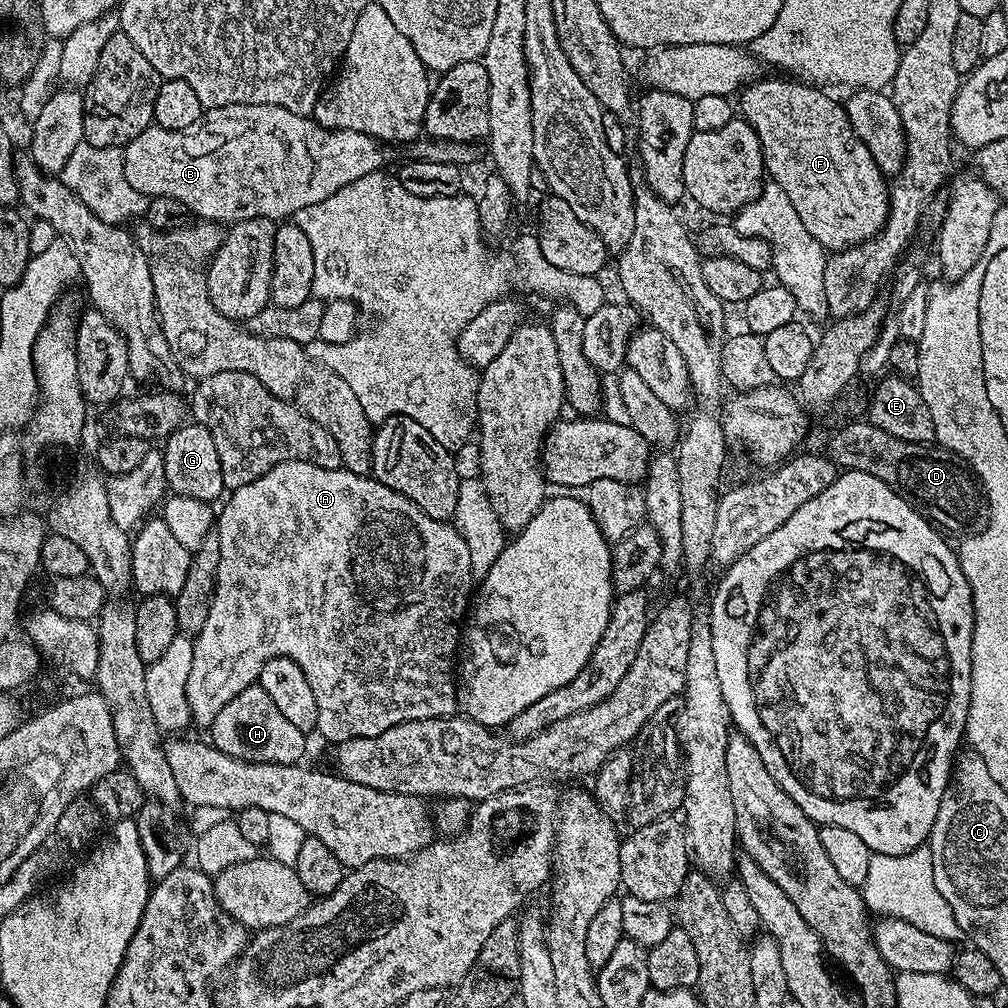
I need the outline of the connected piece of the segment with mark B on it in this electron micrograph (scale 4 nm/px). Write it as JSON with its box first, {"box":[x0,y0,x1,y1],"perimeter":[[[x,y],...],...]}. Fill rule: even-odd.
{"box":[123,104,397,226],"perimeter":[[[235,104],[234,106],[210,108],[201,111],[200,120],[194,122],[194,126],[186,126],[184,130],[166,130],[153,126],[142,130],[142,134],[135,136],[123,147],[126,179],[134,186],[135,190],[141,191],[149,198],[153,196],[174,198],[187,206],[193,217],[219,222],[224,226],[231,226],[237,220],[245,220],[246,218],[270,218],[280,222],[285,218],[295,217],[298,210],[302,210],[306,206],[314,206],[314,202],[322,202],[326,198],[330,198],[330,194],[338,194],[338,190],[342,190],[342,186],[346,186],[350,182],[358,182],[358,178],[366,178],[366,174],[371,172],[387,169],[389,167],[387,164],[396,156],[395,151],[397,152],[395,147],[378,141],[373,136],[367,136],[354,130],[324,128],[321,124],[317,124],[311,116],[294,114],[282,106],[270,106],[269,104]]]}

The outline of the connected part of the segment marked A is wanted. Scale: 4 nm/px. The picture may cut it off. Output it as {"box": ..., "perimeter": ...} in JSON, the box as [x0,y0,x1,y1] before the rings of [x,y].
{"box":[186,460,474,745],"perimeter":[[[308,460],[281,462],[262,474],[262,478],[254,478],[254,482],[246,486],[231,489],[223,504],[224,509],[219,509],[214,525],[218,538],[216,589],[210,602],[206,626],[202,626],[202,630],[194,636],[194,662],[190,662],[190,678],[186,682],[186,698],[190,702],[192,724],[195,727],[211,729],[214,718],[218,718],[218,710],[222,710],[230,698],[242,694],[242,690],[257,683],[262,666],[266,666],[266,662],[275,656],[289,656],[298,662],[298,666],[302,666],[302,674],[306,674],[314,689],[314,699],[318,702],[321,723],[319,735],[332,740],[333,745],[354,738],[377,736],[407,720],[457,715],[454,661],[458,656],[462,625],[474,592],[470,550],[466,550],[466,542],[457,528],[451,523],[430,518],[430,514],[422,514],[422,510],[418,510],[410,498],[390,490],[390,486],[371,475],[359,476],[343,466],[326,470],[322,466],[314,466]]]}

